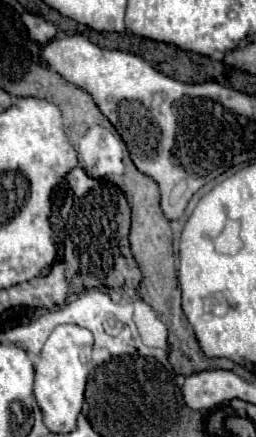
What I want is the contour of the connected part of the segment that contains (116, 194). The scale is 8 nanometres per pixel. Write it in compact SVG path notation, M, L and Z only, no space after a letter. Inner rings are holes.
M73 168L67 174L73 190L73 210L65 224L63 262L69 294L81 294L89 288L113 288L129 284L133 288L141 282L141 270L131 254L129 226L131 210L125 194L109 180L93 180L83 168Z

